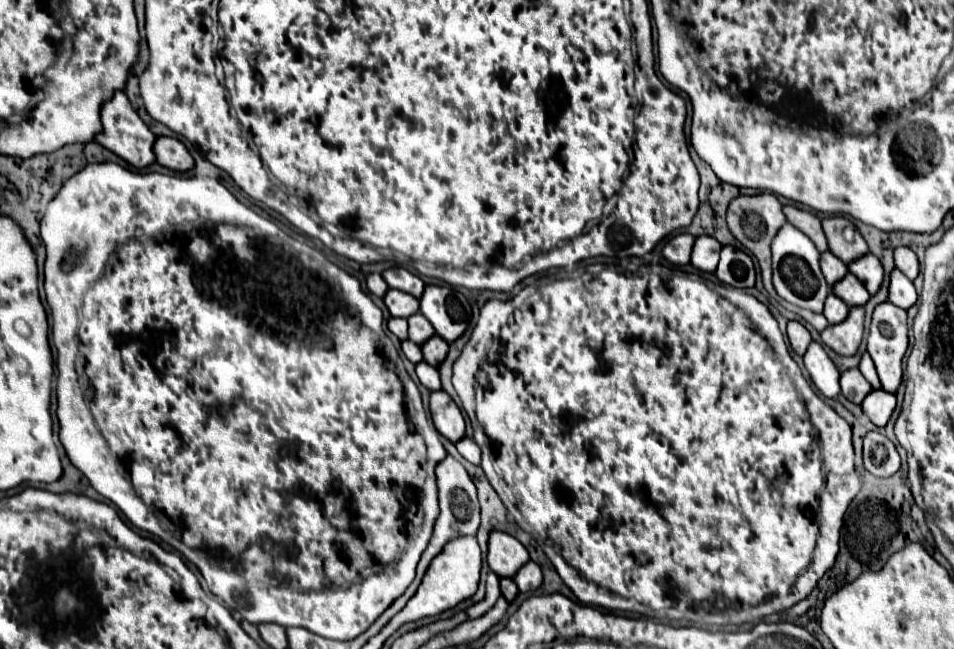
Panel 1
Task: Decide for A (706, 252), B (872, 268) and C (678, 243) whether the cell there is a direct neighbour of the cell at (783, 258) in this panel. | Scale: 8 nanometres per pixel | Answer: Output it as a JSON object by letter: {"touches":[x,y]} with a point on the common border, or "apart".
{"A":"apart","B":"apart","C":"apart"}

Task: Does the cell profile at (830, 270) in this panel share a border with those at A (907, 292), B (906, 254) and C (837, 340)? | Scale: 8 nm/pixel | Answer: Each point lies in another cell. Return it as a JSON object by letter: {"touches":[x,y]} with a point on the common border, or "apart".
{"A":"apart","B":"apart","C":"apart"}

